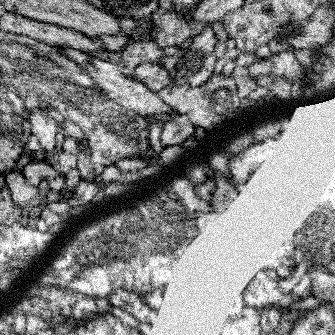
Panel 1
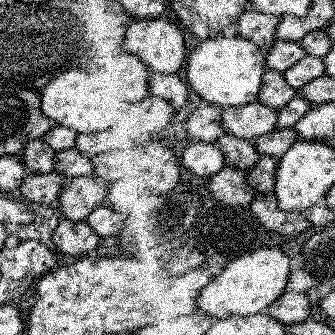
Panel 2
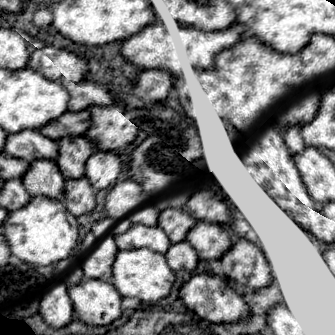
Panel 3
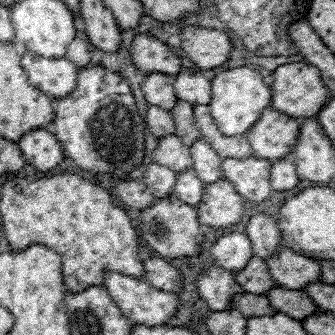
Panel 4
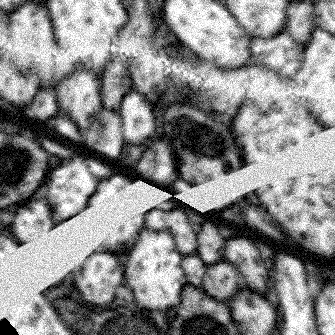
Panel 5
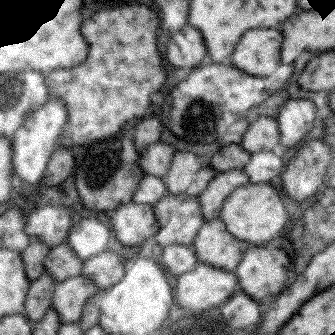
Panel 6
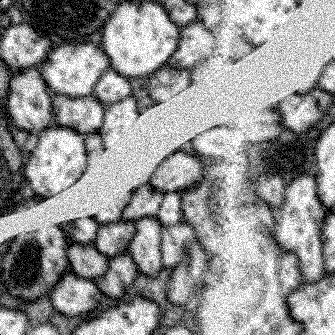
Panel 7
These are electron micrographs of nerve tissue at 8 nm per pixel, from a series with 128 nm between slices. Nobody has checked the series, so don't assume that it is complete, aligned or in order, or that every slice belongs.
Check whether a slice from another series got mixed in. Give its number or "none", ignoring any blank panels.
1

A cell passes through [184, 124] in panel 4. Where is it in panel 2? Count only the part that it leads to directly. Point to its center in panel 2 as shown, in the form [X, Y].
[70, 164]

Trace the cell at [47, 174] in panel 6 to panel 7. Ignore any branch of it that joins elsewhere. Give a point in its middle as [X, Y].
[271, 186]

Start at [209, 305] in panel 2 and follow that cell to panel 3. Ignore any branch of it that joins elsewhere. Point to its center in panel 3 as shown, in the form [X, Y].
[96, 11]

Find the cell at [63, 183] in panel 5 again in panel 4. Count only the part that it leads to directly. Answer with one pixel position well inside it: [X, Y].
[315, 159]

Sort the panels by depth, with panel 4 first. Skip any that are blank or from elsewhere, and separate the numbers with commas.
4, 6, 3, 7, 5, 2

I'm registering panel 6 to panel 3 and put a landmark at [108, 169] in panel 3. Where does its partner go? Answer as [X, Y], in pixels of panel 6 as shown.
[100, 222]

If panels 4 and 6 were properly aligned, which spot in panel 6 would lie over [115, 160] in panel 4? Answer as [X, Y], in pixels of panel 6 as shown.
[165, 128]

